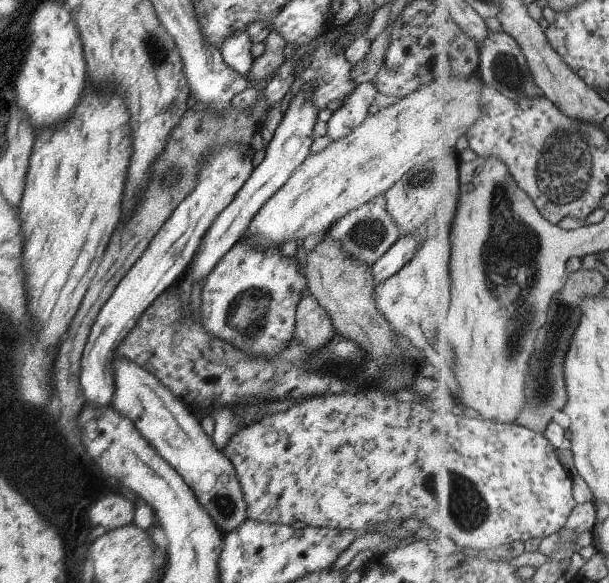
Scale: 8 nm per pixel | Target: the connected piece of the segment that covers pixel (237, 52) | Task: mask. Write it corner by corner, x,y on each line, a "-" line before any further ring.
234,32
222,42
219,49
222,61
242,77
249,72
252,65
252,57
249,52
251,44
246,33

